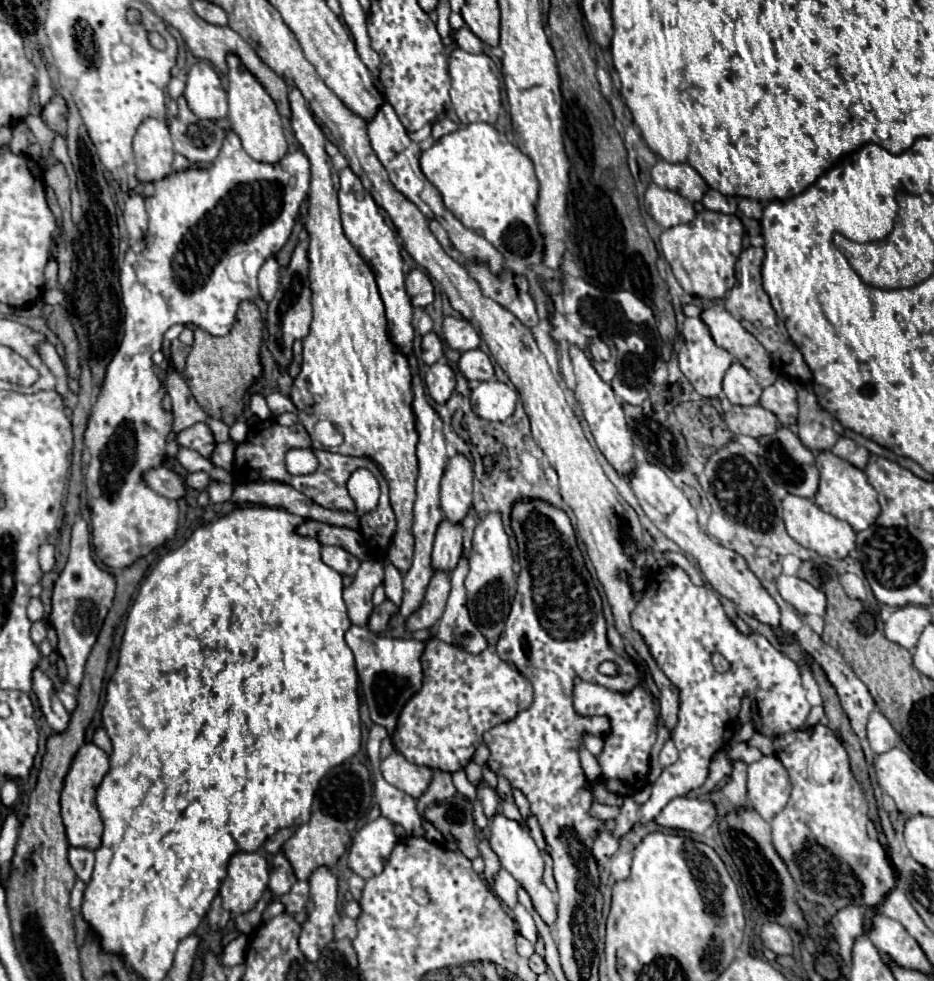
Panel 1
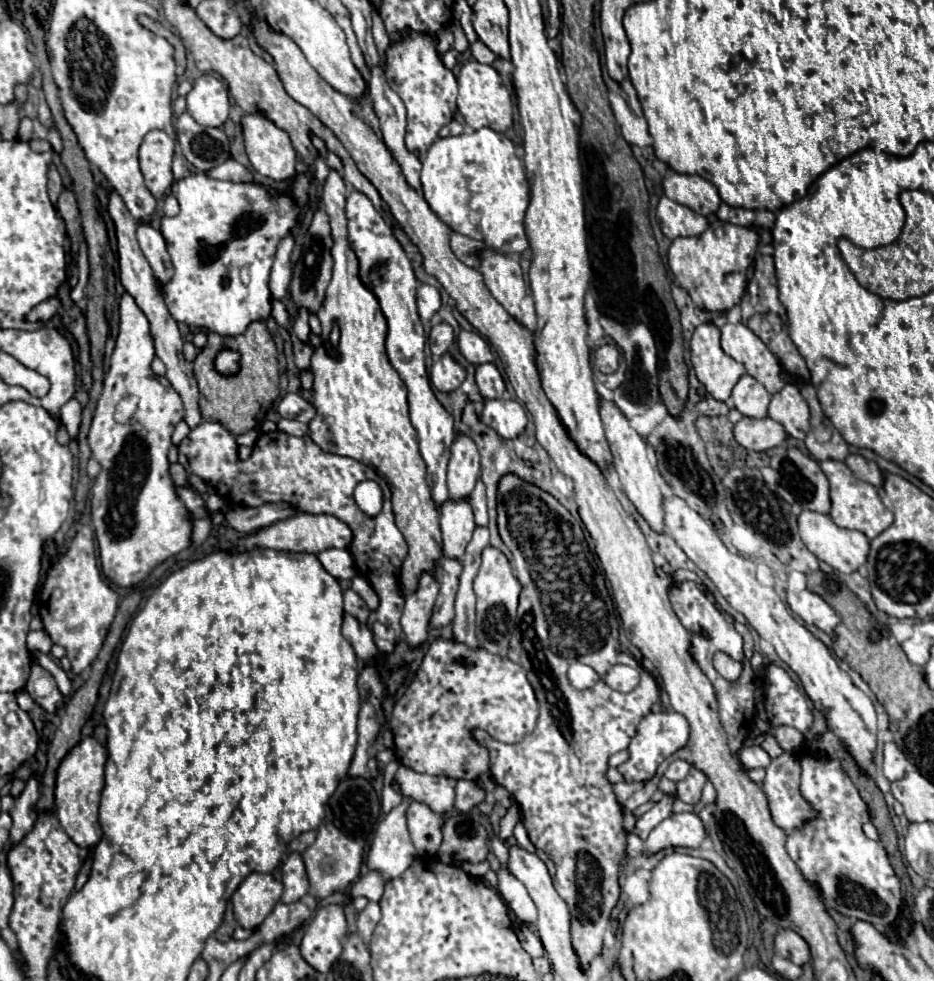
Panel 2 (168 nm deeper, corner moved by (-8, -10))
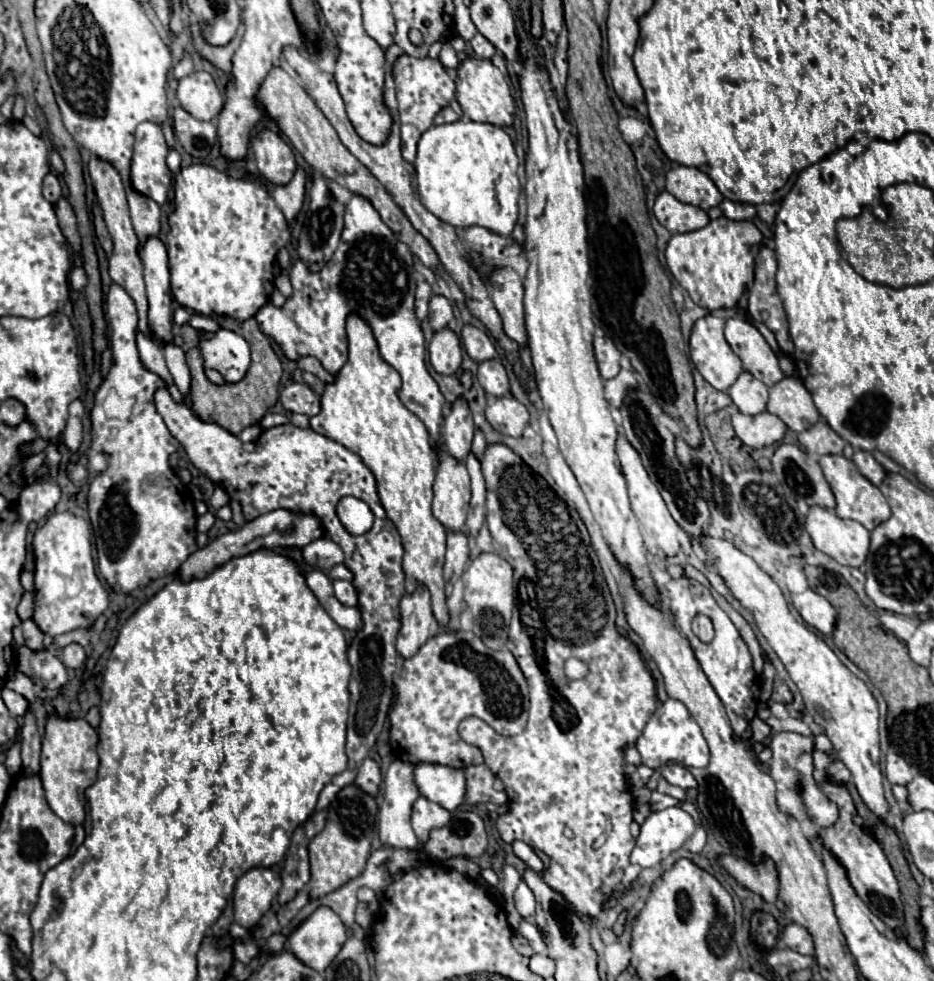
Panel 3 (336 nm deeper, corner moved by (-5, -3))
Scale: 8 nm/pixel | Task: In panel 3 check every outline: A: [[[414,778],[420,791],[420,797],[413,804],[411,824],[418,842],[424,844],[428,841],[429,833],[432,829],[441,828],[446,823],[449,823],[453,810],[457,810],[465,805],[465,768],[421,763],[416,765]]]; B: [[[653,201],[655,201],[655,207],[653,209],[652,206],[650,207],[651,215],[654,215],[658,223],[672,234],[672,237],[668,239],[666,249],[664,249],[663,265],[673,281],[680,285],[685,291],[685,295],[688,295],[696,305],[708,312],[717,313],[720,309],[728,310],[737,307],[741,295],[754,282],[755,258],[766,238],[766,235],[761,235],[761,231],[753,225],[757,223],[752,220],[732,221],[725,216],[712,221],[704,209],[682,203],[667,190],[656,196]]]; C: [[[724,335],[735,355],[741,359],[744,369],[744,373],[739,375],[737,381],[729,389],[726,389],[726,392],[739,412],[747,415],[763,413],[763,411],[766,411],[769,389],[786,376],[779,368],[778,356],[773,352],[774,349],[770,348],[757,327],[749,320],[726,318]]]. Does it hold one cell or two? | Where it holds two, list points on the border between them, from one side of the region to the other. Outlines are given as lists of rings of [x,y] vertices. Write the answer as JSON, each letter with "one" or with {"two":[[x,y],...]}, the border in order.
{"A":{"two":[[420,796],[438,802],[451,812]]},"B":{"two":[[710,220],[705,226],[696,230],[672,234]]},"C":{"two":[[744,371],[747,370],[770,387]]}}

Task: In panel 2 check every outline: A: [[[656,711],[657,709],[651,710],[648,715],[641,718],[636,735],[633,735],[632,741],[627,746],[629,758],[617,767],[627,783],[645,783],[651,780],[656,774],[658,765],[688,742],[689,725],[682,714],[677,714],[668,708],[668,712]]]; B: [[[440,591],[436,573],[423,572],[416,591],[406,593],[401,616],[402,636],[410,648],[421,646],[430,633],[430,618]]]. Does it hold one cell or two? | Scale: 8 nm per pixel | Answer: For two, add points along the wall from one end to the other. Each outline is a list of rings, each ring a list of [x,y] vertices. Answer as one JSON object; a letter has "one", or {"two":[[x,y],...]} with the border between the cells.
{"A":"one","B":"one"}

